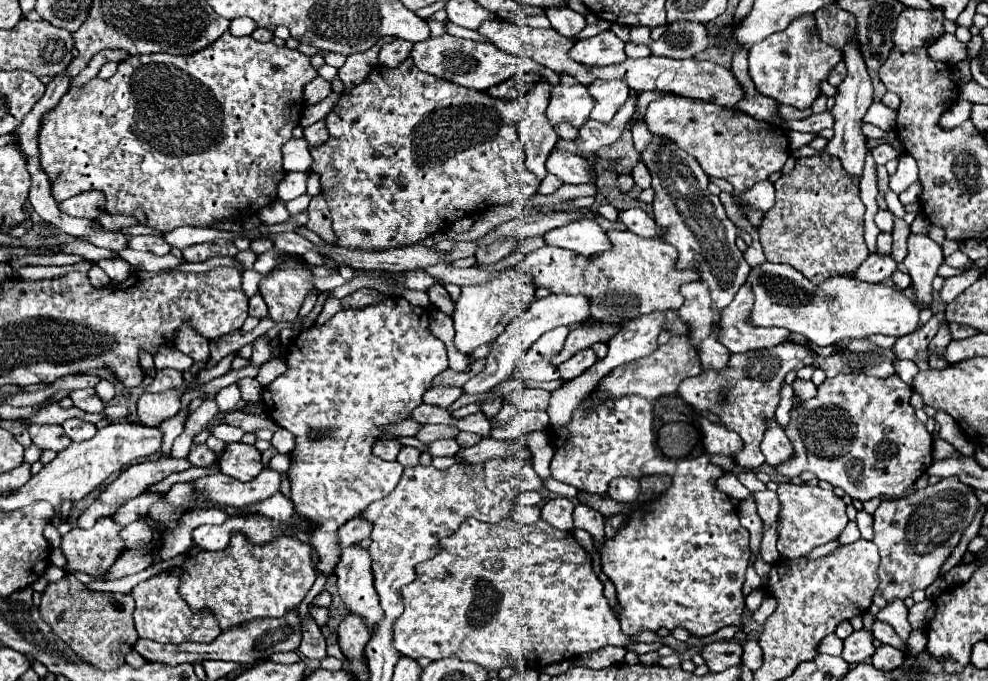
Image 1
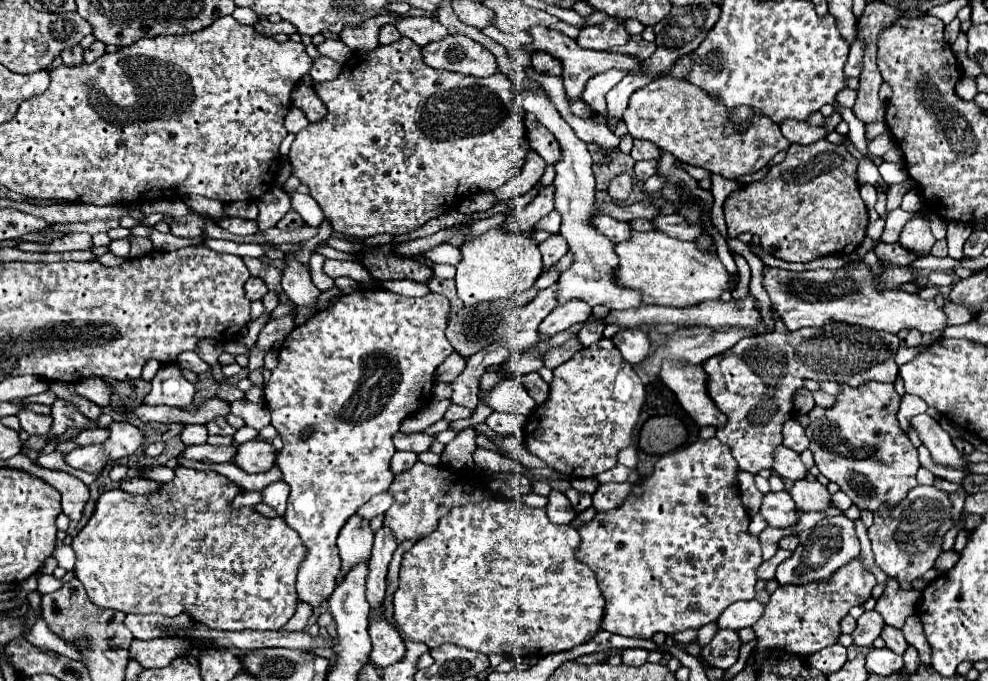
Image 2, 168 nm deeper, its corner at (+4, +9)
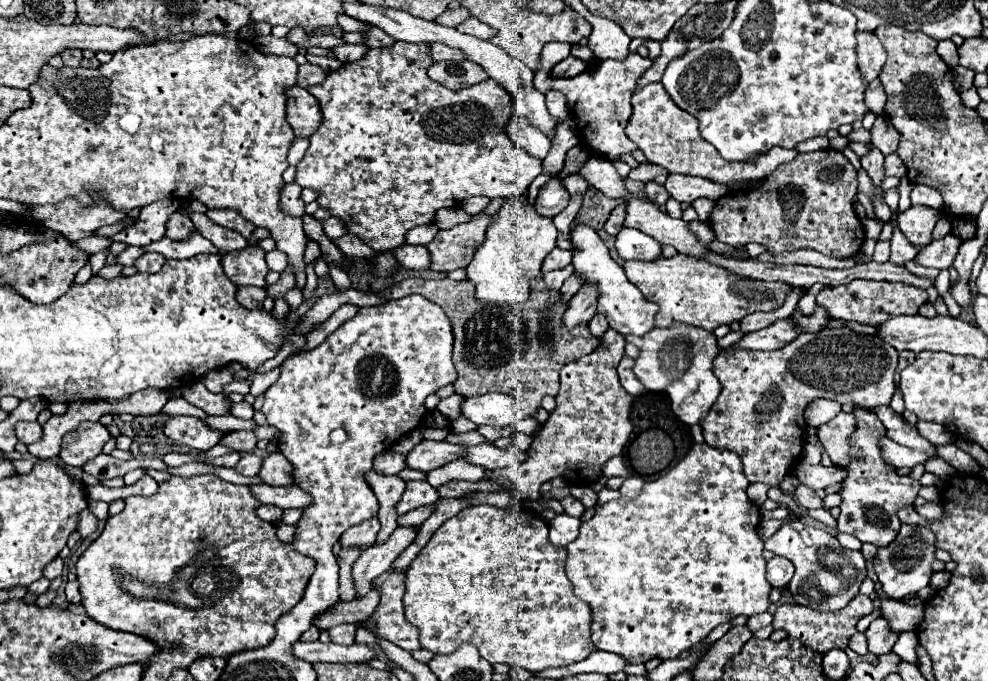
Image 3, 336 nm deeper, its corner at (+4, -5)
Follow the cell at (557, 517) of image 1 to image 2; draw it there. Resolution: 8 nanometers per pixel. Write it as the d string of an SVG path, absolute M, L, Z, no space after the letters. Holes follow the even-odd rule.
M552 490L548 496L546 514L548 514L550 522L554 522L554 524L570 524L578 516L578 512L572 508L570 500L558 490Z

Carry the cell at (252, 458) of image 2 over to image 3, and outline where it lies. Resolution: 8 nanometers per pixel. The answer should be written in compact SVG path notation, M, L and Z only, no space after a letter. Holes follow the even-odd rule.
M280 452L268 454L260 466L260 472L256 474L264 484L270 486L284 486L284 484L292 484L292 464L288 464L288 460L284 460L284 456L280 456Z

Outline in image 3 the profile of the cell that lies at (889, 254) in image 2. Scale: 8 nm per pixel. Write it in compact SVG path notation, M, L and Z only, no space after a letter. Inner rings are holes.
M946 234L944 238L928 244L928 248L924 248L924 252L918 252L914 262L920 266L926 266L926 268L938 268L938 270L948 268L954 262L960 242L962 240L956 238L954 234Z

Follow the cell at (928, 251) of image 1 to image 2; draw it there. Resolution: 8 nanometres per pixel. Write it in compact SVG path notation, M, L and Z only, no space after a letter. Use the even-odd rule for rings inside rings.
M926 214L910 218L900 234L900 244L914 252L928 252L934 242L936 242L936 238L930 230L930 222L928 222Z

